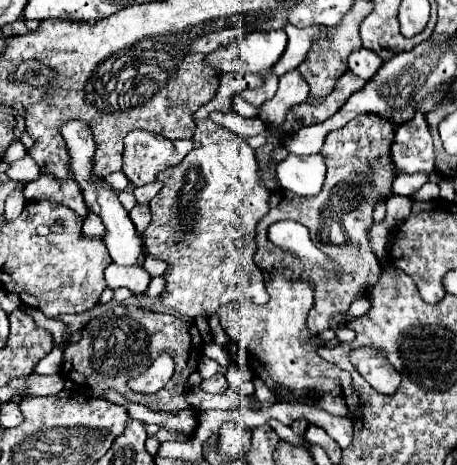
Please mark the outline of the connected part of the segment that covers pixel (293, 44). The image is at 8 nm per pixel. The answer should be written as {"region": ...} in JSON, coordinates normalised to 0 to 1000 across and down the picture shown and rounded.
{"region":[[[624,54],[619,67],[628,71],[632,88],[628,88],[628,105],[624,105],[624,118],[606,131],[606,140],[597,144],[597,157],[606,166],[650,148],[650,140],[667,127],[672,110],[676,110],[676,97],[685,92],[685,80],[694,75],[694,67],[707,62],[707,58],[676,58],[676,62],[650,62],[650,58],[637,58],[637,54]]]}

